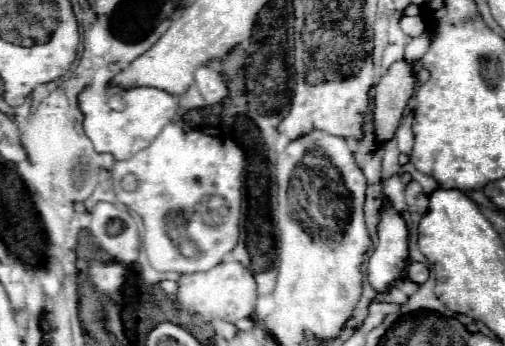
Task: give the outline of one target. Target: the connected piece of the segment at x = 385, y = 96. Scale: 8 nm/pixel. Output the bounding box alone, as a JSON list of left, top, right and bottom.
[374,62,416,142]

